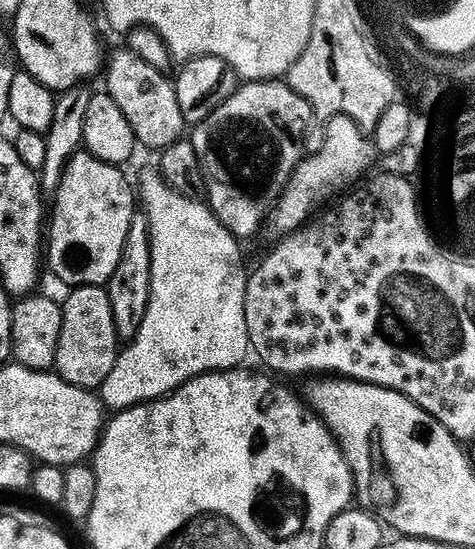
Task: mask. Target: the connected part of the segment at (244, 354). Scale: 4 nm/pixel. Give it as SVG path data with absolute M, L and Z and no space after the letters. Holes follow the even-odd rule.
M149 167L143 171L140 182L138 184L138 201L142 206L142 211L148 217L148 230L154 233L154 240L152 241L152 278L150 285L156 285L156 291L164 293L164 289L172 289L172 291L180 291L180 293L188 293L192 295L192 301L200 301L200 309L204 313L204 317L146 317L142 319L142 327L138 331L138 335L134 341L127 342L120 350L120 358L114 363L114 371L110 371L110 375L106 375L106 383L102 383L98 390L98 396L104 403L105 410L119 411L122 409L133 409L135 405L142 405L145 401L156 401L160 397L167 397L176 389L181 389L187 381L193 381L195 377L201 377L203 373L219 373L225 369L238 369L245 364L244 361L250 357L250 350L252 344L250 343L250 335L246 327L246 291L248 290L248 279L250 276L249 270L244 270L244 257L240 254L241 242L233 233L228 230L224 224L218 220L208 208L203 200L195 197L184 197L178 191L174 191L160 176L155 168ZM212 259L218 259L218 269L214 269L210 263Z

